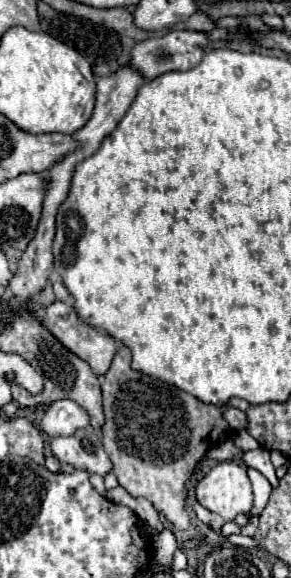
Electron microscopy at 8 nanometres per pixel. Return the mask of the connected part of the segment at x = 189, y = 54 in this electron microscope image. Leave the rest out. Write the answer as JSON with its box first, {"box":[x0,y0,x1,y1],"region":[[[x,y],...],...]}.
{"box":[128,31,208,81],"region":[[[170,31],[168,35],[160,37],[160,39],[146,39],[142,43],[138,43],[132,51],[130,51],[130,61],[128,65],[132,69],[136,69],[146,81],[166,73],[166,71],[188,71],[192,67],[196,67],[200,63],[200,59],[204,57],[204,47],[208,43],[206,33],[200,31]]]}

